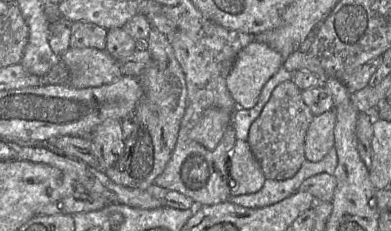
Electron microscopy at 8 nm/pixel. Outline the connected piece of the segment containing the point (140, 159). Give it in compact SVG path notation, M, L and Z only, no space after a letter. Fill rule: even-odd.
M152 28L146 41L139 44L149 51L152 62L142 74L134 77L142 87L142 95L133 112L134 130L125 139L124 152L119 159L112 166L103 167L89 138L62 136L53 139L52 143L57 150L85 162L116 184L146 190L163 172L174 151L186 109L187 88L184 72L164 34Z

